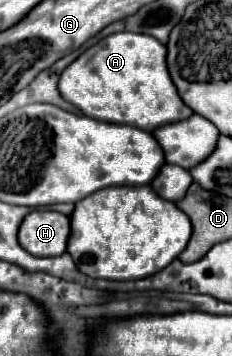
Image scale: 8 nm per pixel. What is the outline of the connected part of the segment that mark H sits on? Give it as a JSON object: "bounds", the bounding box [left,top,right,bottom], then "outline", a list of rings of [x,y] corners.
{"bounds":[19,210,71,256],"outline":[[[35,210],[19,228],[19,244],[35,256],[61,256],[67,252],[71,220],[59,212]]]}

